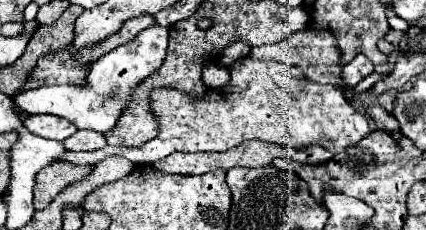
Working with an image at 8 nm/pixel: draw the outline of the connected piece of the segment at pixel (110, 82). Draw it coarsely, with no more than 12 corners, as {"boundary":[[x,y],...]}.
{"boundary":[[151,26],[91,62],[83,84],[17,94],[27,114],[107,132],[161,68],[169,29]]}

